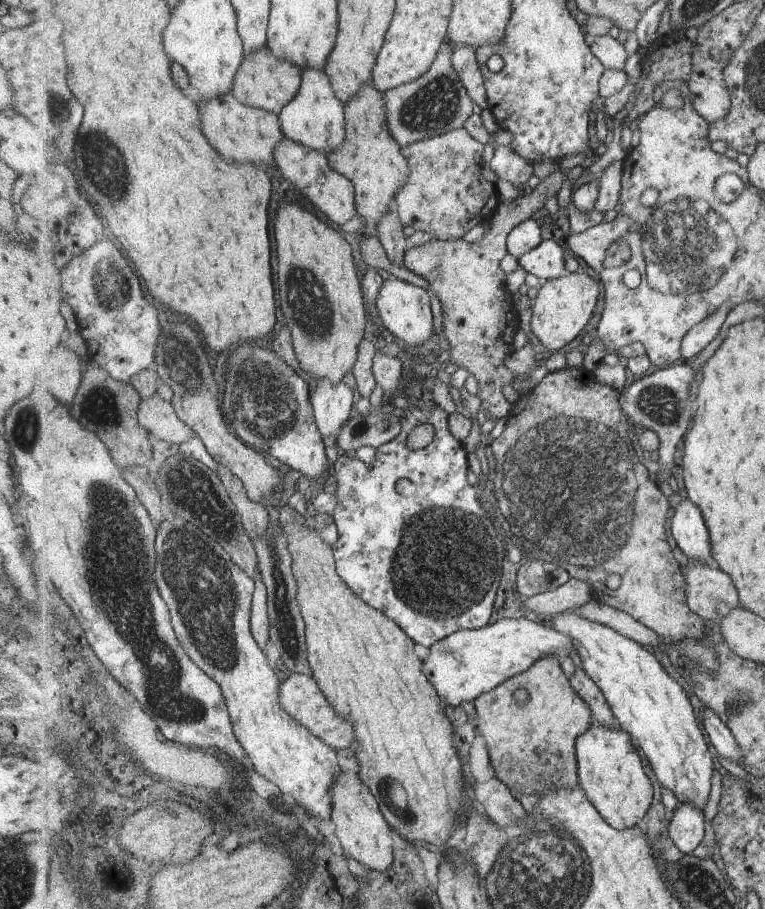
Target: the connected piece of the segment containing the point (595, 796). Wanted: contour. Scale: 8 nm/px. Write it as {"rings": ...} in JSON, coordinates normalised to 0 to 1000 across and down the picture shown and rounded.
{"rings":[[[782,794],[773,796],[773,801],[765,807],[756,812],[753,818],[756,823],[756,862],[762,865],[762,869],[767,871],[770,880],[782,889],[786,898],[801,911],[814,913],[814,911],[827,911],[833,909],[843,895],[848,893],[851,884],[854,884],[854,862],[851,856],[846,854],[838,832],[833,829],[833,818],[824,805],[820,805],[814,799],[805,801],[793,801]]]}

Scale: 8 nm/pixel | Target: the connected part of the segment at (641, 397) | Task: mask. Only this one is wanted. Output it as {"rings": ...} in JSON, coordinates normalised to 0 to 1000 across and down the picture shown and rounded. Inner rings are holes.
{"rings":[[[892,397],[882,402],[860,406],[859,408],[843,414],[820,425],[814,436],[812,436],[812,444],[814,453],[820,458],[820,462],[827,468],[830,465],[838,466],[843,472],[851,472],[859,475],[863,482],[861,495],[861,519],[859,520],[859,528],[861,530],[872,531],[873,526],[882,518],[882,497],[888,486],[897,482],[898,473],[906,466],[908,460],[908,407],[903,403]],[[906,437],[906,439],[903,438]],[[869,519],[877,519],[875,524]]]}

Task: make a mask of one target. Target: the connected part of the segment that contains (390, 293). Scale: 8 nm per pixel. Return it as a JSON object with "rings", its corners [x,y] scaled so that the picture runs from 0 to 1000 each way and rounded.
{"rings":[[[512,304],[498,312],[498,319],[490,330],[490,340],[495,344],[498,356],[503,360],[510,372],[523,378],[542,381],[550,389],[553,381],[566,372],[569,367],[569,354],[566,354],[566,341],[563,341],[565,319],[556,319],[542,312],[529,310]]]}

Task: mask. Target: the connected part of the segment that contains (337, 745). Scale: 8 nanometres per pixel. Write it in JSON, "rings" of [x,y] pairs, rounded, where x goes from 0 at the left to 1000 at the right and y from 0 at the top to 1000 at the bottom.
{"rings":[[[382,740],[374,749],[369,750],[369,765],[365,766],[365,770],[369,772],[370,779],[386,792],[391,792],[391,796],[399,796],[401,801],[407,801],[407,805],[412,805],[412,810],[425,814],[439,826],[456,823],[467,814],[463,793],[454,792],[454,788],[446,788],[433,777],[433,772],[427,770],[426,762],[417,757],[417,750],[412,748],[410,743]]]}

